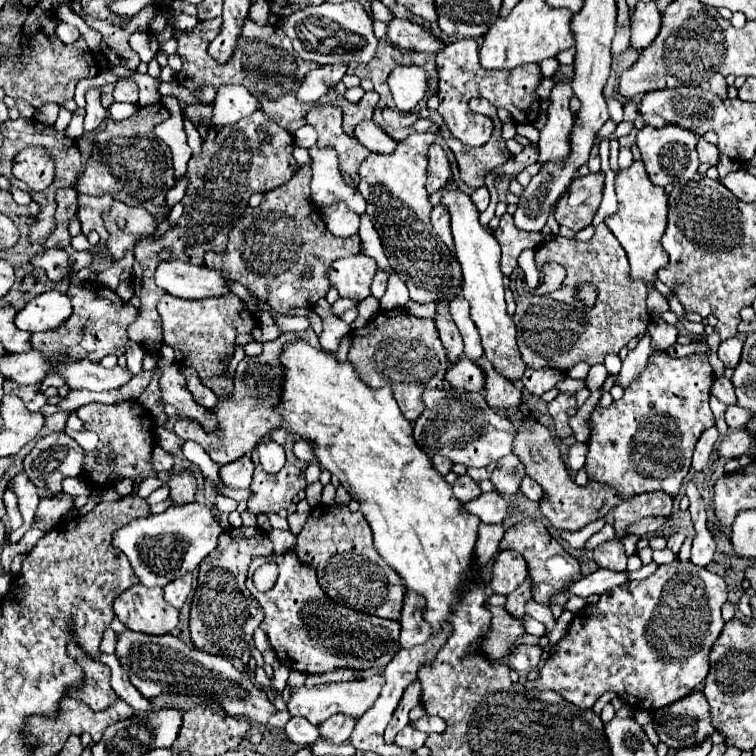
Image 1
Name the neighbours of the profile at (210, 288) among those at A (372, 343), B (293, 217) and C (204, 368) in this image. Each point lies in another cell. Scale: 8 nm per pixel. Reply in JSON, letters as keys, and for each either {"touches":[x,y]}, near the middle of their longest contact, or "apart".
{"A":"apart","B":{"touches":[217,270]},"C":{"touches":[193,298]}}

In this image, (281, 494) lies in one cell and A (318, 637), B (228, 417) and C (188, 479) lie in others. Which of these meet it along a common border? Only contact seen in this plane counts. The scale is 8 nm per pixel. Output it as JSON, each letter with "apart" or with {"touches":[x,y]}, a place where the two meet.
{"A":"apart","B":{"touches":[273,430]},"C":"apart"}

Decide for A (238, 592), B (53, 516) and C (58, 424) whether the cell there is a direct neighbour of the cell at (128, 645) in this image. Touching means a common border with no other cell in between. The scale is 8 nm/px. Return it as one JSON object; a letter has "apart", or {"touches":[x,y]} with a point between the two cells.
{"A":{"touches":[212,654]},"B":"apart","C":"apart"}

